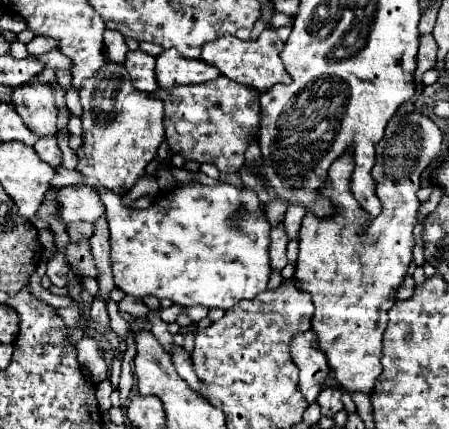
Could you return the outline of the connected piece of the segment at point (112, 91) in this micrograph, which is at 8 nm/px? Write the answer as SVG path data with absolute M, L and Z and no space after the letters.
M116 62L104 64L104 68L96 72L96 76L84 82L84 88L80 88L80 102L84 108L84 114L82 114L84 144L78 150L78 156L80 156L78 170L88 178L86 184L92 188L106 186L114 192L120 192L120 188L130 190L134 182L140 176L144 176L146 164L152 158L156 158L156 150L164 140L164 102L160 98L154 98L148 92L138 92L132 84L132 78L128 76L128 70Z

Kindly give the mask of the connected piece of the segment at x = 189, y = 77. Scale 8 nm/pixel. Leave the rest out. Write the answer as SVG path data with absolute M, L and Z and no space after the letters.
M164 50L156 58L156 80L160 88L170 90L186 84L202 84L208 80L216 80L220 70L204 60L188 60L180 56L176 50Z

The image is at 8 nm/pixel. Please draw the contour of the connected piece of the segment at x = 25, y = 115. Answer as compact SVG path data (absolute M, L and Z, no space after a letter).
M32 78L26 84L20 84L14 88L12 94L16 112L36 132L38 136L46 134L56 134L56 118L58 118L58 108L56 108L56 98L54 98L54 88L50 84L38 82Z

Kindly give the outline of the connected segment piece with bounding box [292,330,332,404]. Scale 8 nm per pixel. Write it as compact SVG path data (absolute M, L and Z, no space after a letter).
M312 330L302 332L296 340L292 340L292 360L296 360L296 366L300 368L300 392L304 392L308 404L316 402L320 390L324 388L324 380L332 376L332 372Z

